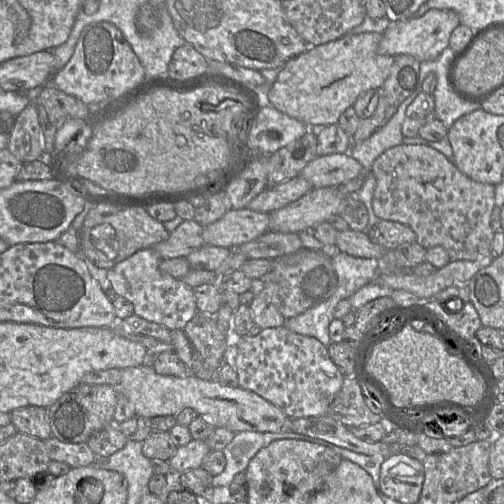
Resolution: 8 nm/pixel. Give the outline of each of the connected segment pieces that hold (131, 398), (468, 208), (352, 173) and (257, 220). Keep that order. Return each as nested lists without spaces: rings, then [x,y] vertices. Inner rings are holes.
[[[138,366],[122,370],[122,378],[119,390],[123,393],[135,416],[150,419],[160,416],[176,416],[178,412],[185,408],[191,408],[200,416],[207,418],[215,428],[225,428],[233,433],[250,432],[281,432],[287,416],[278,407],[265,400],[258,394],[243,389],[241,387],[227,387],[218,380],[203,380],[196,376],[178,378],[173,376],[163,376],[155,372],[152,366]]]
[[[399,144],[390,148],[374,161],[371,172],[376,178],[372,206],[379,219],[410,227],[415,232],[419,245],[425,249],[442,246],[451,261],[475,261],[490,254],[495,234],[490,224],[495,207],[494,185],[470,179],[444,154],[425,145]]]
[[[347,153],[317,156],[302,170],[301,176],[314,188],[338,187],[356,178],[362,165]]]
[[[249,208],[230,209],[219,220],[203,227],[205,245],[236,249],[268,231],[269,214]]]

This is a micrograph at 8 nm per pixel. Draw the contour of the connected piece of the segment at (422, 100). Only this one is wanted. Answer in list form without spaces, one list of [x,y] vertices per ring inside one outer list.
[[[421,91],[405,112],[401,125],[404,137],[414,138],[419,136],[419,129],[435,117],[435,102],[431,94]]]

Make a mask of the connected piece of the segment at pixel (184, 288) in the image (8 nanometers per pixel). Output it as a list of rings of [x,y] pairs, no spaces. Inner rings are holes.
[[[154,248],[142,249],[108,270],[108,280],[115,296],[121,296],[133,305],[133,314],[170,331],[183,330],[198,312],[193,288],[181,279],[162,273],[159,265],[163,259]]]

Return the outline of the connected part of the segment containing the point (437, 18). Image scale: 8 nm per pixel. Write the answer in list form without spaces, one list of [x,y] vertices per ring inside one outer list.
[[[430,9],[422,16],[392,22],[384,31],[378,44],[378,53],[395,57],[399,54],[409,54],[419,61],[434,60],[439,56],[450,53],[449,38],[460,24],[458,14],[451,9]]]

